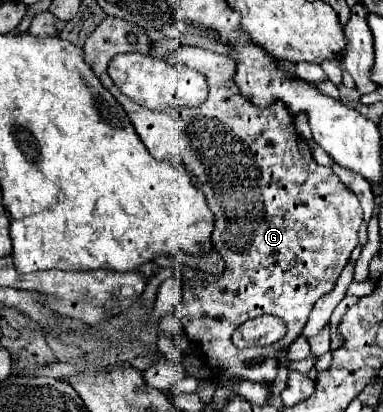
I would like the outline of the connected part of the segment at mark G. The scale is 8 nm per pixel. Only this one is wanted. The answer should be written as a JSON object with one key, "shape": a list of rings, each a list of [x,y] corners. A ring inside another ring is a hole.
{"shape":[[[107,16],[107,18],[95,28],[95,32],[87,38],[83,50],[85,50],[85,60],[87,60],[87,62],[91,64],[91,68],[97,72],[97,76],[99,76],[101,82],[103,82],[103,86],[109,88],[109,90],[113,92],[115,100],[127,110],[127,114],[129,114],[129,118],[131,118],[131,122],[133,122],[133,126],[135,126],[135,130],[137,130],[141,142],[143,142],[143,144],[149,148],[149,152],[151,152],[155,158],[159,158],[159,160],[175,160],[175,158],[177,158],[177,160],[189,170],[195,188],[199,188],[201,192],[205,192],[207,206],[209,206],[209,210],[211,210],[213,216],[215,216],[215,228],[213,228],[211,238],[213,238],[215,248],[219,250],[219,254],[223,256],[223,260],[225,260],[225,264],[227,264],[227,266],[225,266],[225,272],[219,274],[219,276],[215,276],[215,280],[203,280],[203,272],[201,272],[201,270],[193,270],[191,274],[185,274],[185,270],[183,270],[183,272],[181,272],[181,276],[183,276],[183,298],[181,298],[181,302],[179,302],[177,308],[175,308],[175,314],[177,314],[177,318],[181,320],[181,324],[183,324],[187,336],[189,336],[191,340],[195,340],[195,348],[193,348],[193,350],[195,350],[197,354],[205,356],[205,360],[207,360],[209,364],[213,364],[213,366],[219,368],[219,372],[215,374],[215,376],[219,376],[219,378],[225,378],[225,376],[241,376],[241,378],[245,378],[245,380],[255,380],[255,382],[267,380],[267,382],[271,382],[271,380],[275,378],[275,374],[277,374],[275,352],[277,352],[279,348],[291,344],[297,336],[301,336],[301,332],[303,332],[303,328],[305,328],[305,324],[307,324],[307,318],[309,318],[309,314],[311,314],[315,302],[317,302],[323,294],[331,292],[331,288],[335,286],[335,282],[337,282],[341,270],[343,270],[345,264],[349,262],[349,256],[351,256],[353,248],[359,244],[357,230],[359,230],[359,226],[361,226],[361,222],[363,222],[363,210],[361,210],[361,204],[357,202],[357,196],[355,196],[345,184],[341,184],[341,180],[333,174],[333,170],[331,170],[329,166],[319,166],[319,164],[313,160],[311,150],[309,150],[309,144],[307,144],[307,142],[301,138],[301,134],[295,130],[293,116],[287,112],[287,108],[283,108],[283,104],[271,104],[271,108],[255,108],[255,104],[251,104],[251,100],[247,100],[247,98],[239,92],[239,86],[235,86],[235,78],[233,78],[233,76],[235,76],[235,60],[231,60],[231,56],[215,54],[215,52],[211,52],[211,50],[203,50],[203,48],[199,48],[199,46],[187,46],[187,44],[179,46],[179,48],[175,50],[175,53],[163,54],[161,56],[161,58],[171,65],[181,63],[187,66],[187,68],[193,68],[193,70],[201,72],[201,74],[205,76],[207,84],[209,84],[209,98],[211,98],[211,100],[207,100],[207,104],[201,106],[201,114],[189,114],[189,116],[193,116],[193,118],[186,119],[181,117],[180,113],[175,109],[165,108],[163,112],[155,112],[154,110],[149,110],[137,104],[133,100],[129,100],[129,98],[122,94],[121,90],[113,84],[111,76],[107,74],[109,60],[113,60],[117,54],[127,54],[127,52],[139,52],[139,54],[146,55],[151,54],[151,50],[153,50],[153,40],[145,34],[143,28],[139,28],[137,24],[131,24],[131,22],[123,20],[123,18]],[[131,32],[137,36],[137,40],[139,40],[137,44],[129,44],[129,42],[127,42],[127,34],[131,34]],[[261,314],[275,314],[275,316],[283,318],[283,320],[287,322],[287,334],[283,336],[283,340],[279,340],[279,342],[275,342],[275,344],[271,344],[271,346],[265,346],[265,348],[261,348],[261,350],[237,350],[237,348],[231,344],[231,334],[233,334],[235,328],[241,326],[245,320],[257,318],[257,316],[261,316]],[[257,356],[263,356],[263,358],[267,358],[267,360],[257,362],[257,364],[249,364],[249,358],[257,358]]]}

